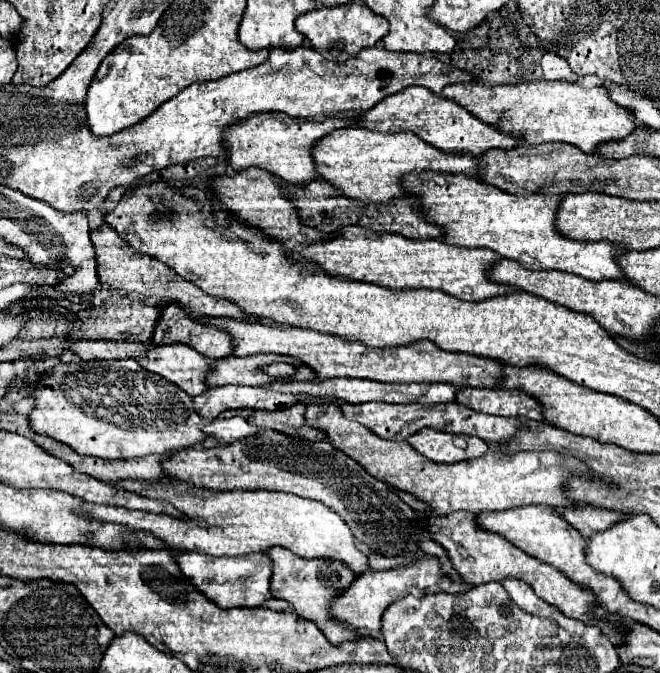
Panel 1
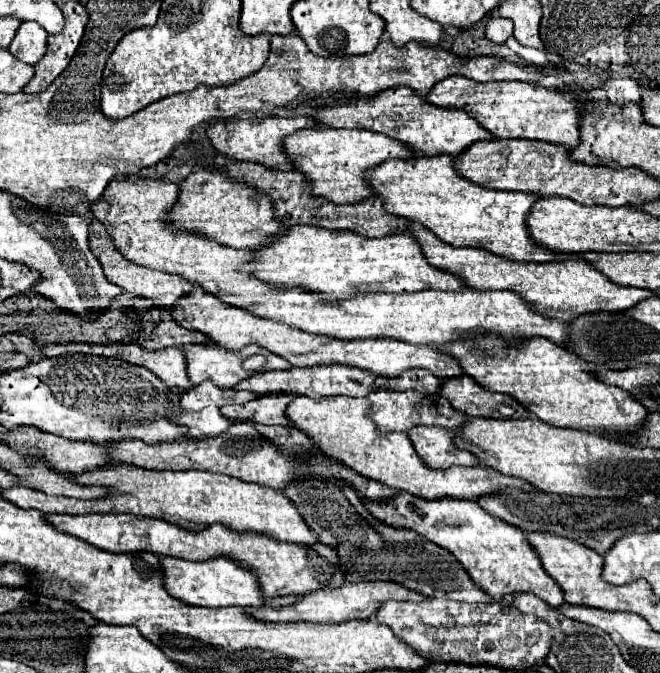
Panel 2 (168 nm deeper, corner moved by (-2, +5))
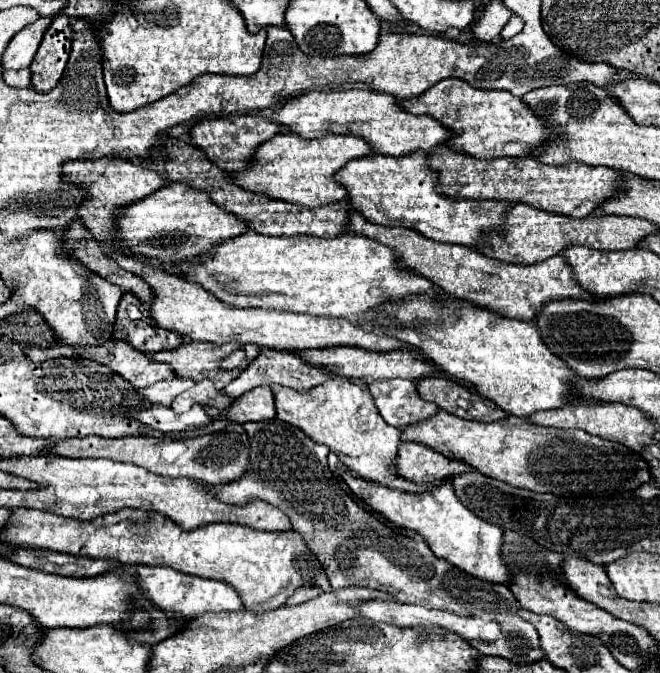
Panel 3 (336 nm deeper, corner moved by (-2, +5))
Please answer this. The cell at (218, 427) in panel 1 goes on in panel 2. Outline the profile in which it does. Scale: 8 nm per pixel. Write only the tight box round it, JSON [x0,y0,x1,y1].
[174,406,232,436]

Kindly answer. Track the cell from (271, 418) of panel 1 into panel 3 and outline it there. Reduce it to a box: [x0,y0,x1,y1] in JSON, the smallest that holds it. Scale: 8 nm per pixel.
[212,386,276,422]

